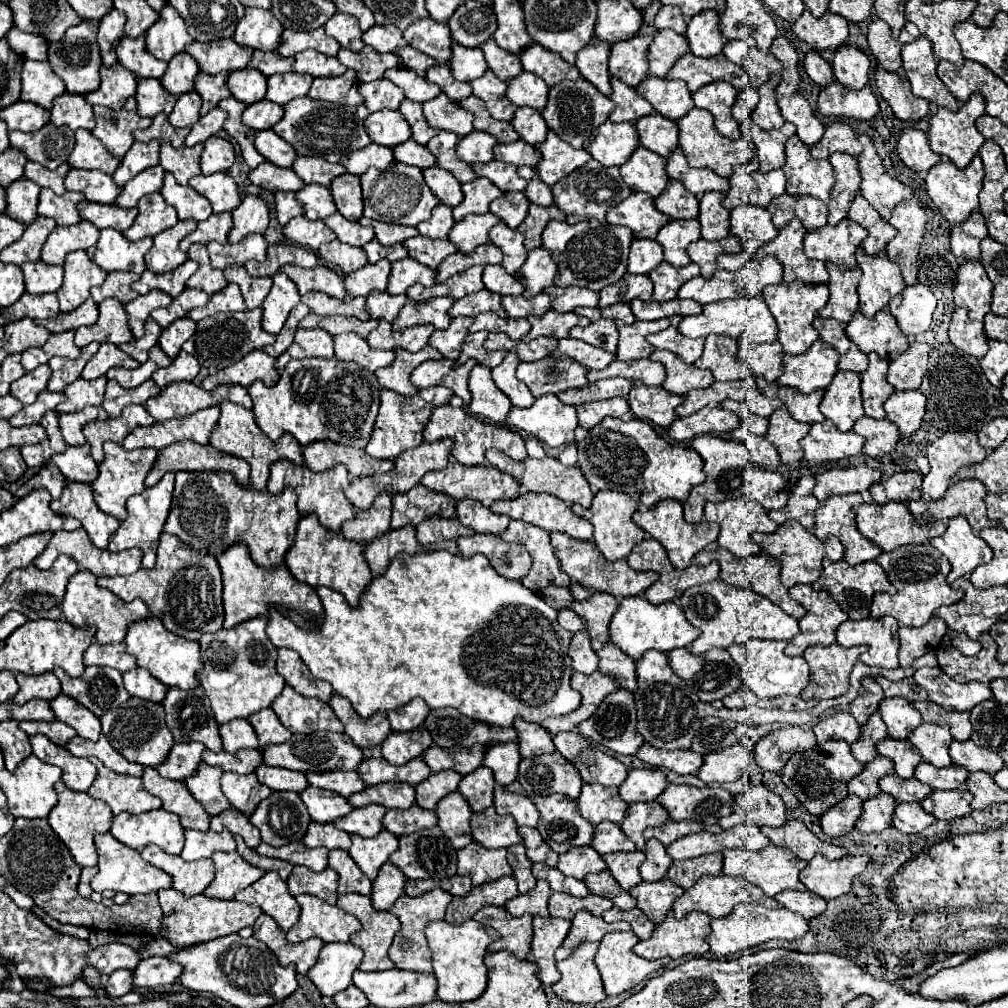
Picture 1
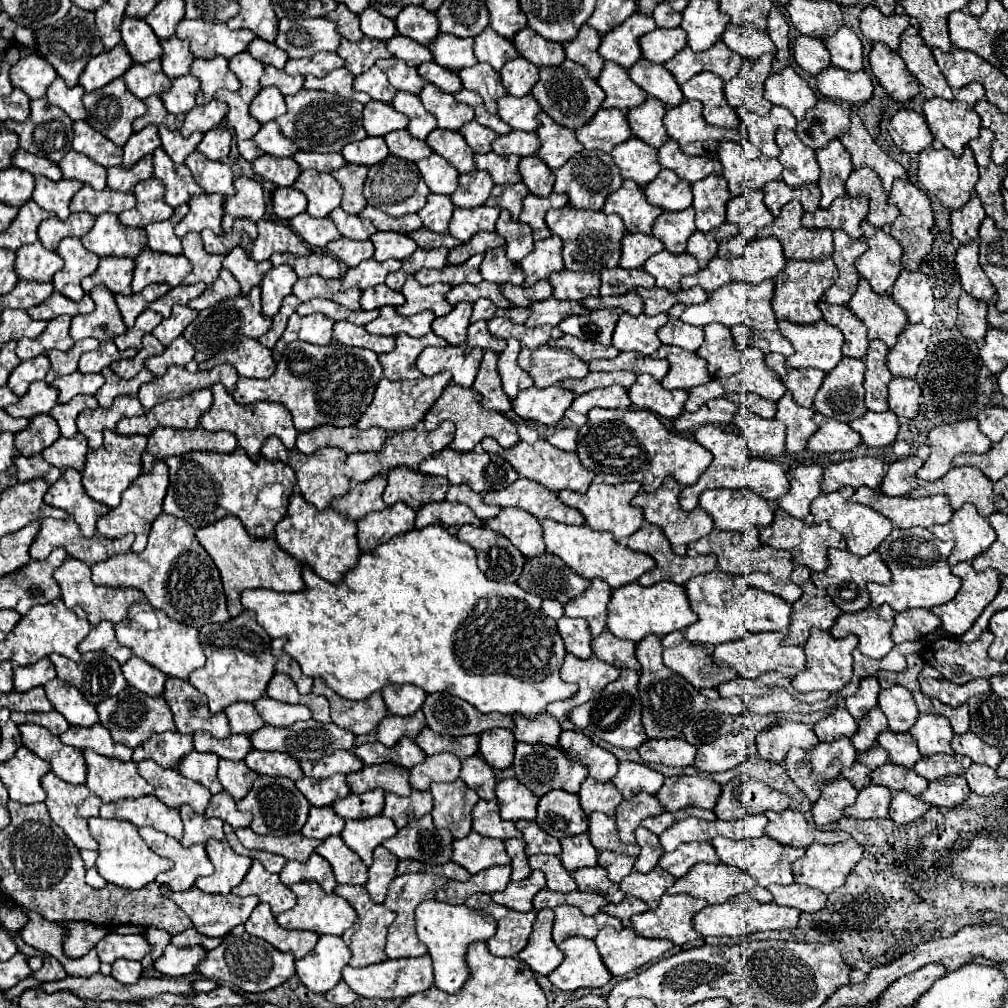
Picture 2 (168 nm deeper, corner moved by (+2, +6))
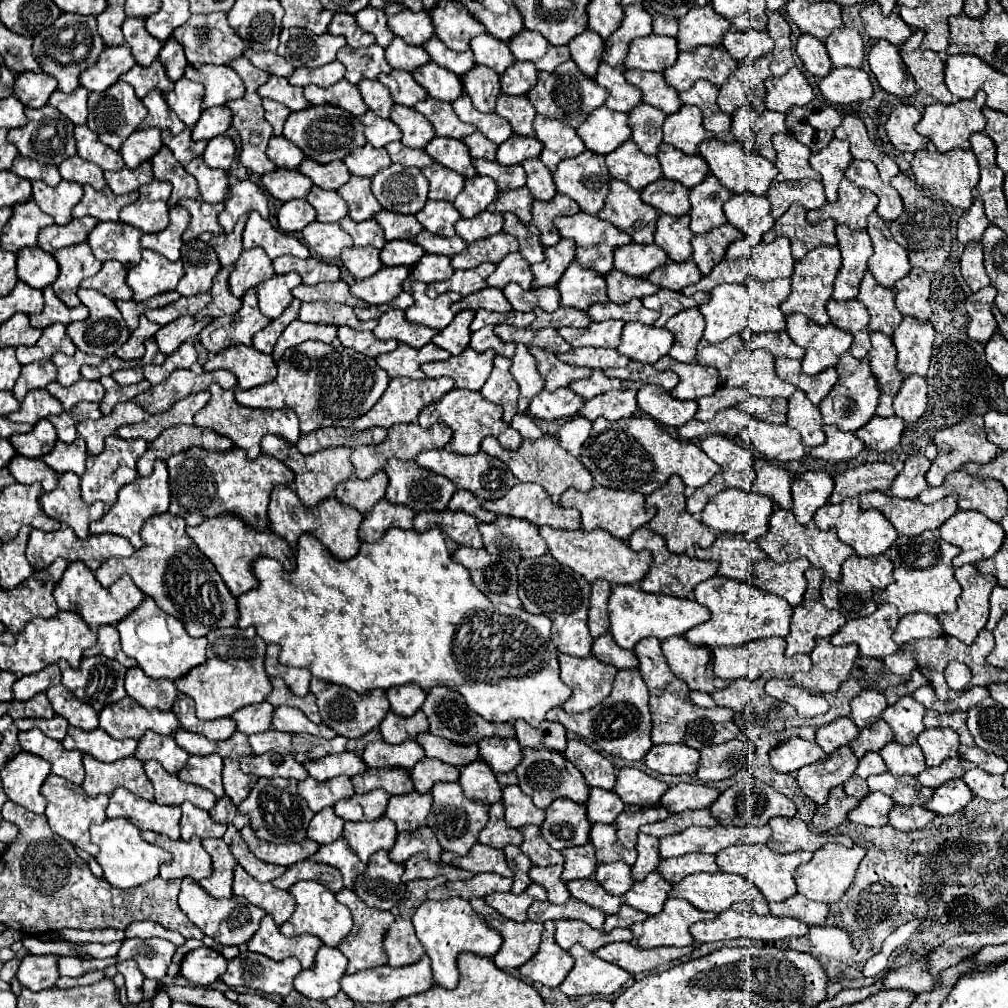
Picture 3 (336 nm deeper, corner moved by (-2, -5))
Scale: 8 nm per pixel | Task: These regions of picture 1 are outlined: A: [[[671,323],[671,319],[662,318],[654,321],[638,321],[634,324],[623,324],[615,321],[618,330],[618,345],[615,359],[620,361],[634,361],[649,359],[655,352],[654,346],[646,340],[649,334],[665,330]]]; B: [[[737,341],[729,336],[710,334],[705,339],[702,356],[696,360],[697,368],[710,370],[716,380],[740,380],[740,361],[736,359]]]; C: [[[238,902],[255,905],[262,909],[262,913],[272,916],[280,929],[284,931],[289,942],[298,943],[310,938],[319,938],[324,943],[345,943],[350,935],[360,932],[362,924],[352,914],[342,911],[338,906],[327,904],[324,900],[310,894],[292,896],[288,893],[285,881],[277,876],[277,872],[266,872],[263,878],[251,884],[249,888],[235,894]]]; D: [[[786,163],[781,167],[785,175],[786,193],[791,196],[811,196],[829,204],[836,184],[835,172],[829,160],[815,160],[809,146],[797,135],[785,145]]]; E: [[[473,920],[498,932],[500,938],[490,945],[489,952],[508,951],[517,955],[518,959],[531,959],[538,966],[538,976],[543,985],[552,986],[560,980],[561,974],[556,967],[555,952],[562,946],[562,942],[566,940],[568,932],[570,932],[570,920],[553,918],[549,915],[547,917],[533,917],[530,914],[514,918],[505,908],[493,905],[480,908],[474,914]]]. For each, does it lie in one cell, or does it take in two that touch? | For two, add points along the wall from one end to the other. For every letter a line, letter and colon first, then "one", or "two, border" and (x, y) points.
A: one
B: one
C: two, border (295, 896), (300, 909), (299, 917), (297, 922), (285, 933)
D: one
E: two, border (533, 917), (531, 938), (529, 958)

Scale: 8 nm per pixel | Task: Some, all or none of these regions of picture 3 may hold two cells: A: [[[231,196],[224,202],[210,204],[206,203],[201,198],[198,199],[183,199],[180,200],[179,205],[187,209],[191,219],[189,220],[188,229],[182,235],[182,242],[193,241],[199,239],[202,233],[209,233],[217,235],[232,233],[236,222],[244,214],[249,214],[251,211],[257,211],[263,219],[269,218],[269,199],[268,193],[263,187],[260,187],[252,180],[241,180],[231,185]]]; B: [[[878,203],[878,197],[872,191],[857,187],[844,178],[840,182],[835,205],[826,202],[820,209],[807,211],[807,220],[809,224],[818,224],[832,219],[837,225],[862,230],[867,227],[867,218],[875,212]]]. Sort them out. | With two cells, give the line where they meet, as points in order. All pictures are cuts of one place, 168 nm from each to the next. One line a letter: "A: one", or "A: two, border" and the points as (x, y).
A: two, border (223, 202), (224, 206), (219, 213), (218, 223), (225, 233)
B: one

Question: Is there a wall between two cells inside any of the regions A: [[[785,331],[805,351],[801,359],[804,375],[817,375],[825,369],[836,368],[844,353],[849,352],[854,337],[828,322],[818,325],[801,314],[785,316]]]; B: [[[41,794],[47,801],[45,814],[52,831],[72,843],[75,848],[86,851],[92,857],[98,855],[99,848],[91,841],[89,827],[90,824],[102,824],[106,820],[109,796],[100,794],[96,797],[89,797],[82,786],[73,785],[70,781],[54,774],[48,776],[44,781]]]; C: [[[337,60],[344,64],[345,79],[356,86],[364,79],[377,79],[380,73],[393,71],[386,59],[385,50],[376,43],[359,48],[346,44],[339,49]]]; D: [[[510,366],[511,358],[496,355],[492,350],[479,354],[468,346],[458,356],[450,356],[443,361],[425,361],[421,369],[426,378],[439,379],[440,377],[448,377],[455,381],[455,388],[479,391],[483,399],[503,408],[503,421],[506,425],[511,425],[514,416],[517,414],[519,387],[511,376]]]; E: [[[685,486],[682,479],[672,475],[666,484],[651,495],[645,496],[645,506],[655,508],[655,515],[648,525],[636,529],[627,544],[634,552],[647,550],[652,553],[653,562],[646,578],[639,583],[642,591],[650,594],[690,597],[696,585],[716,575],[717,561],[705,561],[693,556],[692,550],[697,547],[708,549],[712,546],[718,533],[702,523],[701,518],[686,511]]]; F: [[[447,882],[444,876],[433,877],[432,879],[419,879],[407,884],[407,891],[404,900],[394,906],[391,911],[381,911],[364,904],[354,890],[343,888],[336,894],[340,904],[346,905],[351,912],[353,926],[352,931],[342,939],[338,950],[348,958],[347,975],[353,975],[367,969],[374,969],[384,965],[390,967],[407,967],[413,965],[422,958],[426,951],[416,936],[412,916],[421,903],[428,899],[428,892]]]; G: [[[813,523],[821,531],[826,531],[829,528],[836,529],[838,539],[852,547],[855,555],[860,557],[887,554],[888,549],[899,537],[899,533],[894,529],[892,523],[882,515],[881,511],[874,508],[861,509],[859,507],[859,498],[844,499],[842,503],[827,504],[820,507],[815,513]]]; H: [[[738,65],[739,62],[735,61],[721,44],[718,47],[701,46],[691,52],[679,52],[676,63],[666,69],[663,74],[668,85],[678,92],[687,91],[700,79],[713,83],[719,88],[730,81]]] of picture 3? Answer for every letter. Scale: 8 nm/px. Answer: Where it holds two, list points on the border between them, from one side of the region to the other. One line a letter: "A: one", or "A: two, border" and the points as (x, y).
A: one
B: one
C: one
D: two, border (496, 355), (492, 359), (491, 371), (479, 390)
E: two, border (646, 527), (657, 532), (665, 541), (666, 547), (672, 552), (689, 554)
F: two, border (391, 911), (394, 919), (382, 940), (382, 948), (386, 954), (387, 963)
G: one
H: one

